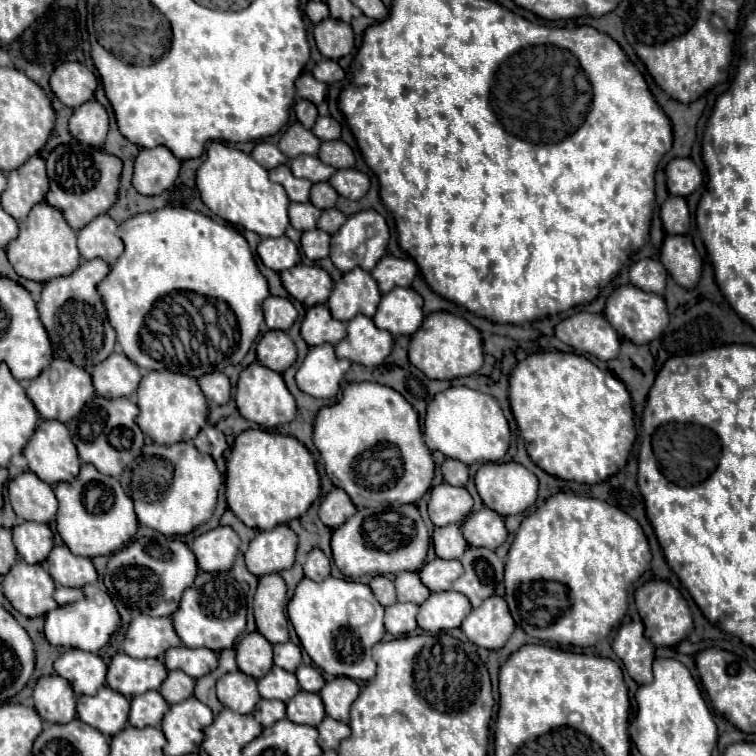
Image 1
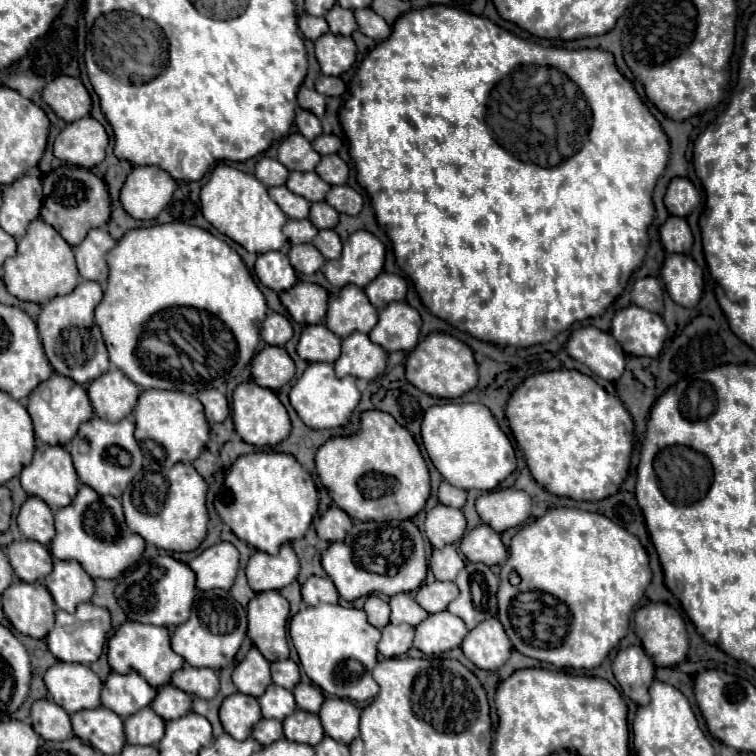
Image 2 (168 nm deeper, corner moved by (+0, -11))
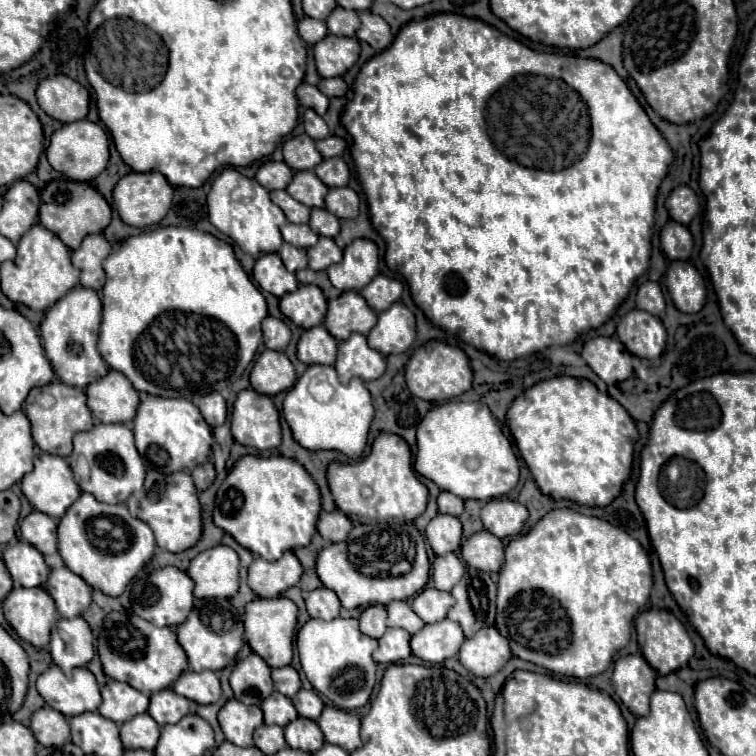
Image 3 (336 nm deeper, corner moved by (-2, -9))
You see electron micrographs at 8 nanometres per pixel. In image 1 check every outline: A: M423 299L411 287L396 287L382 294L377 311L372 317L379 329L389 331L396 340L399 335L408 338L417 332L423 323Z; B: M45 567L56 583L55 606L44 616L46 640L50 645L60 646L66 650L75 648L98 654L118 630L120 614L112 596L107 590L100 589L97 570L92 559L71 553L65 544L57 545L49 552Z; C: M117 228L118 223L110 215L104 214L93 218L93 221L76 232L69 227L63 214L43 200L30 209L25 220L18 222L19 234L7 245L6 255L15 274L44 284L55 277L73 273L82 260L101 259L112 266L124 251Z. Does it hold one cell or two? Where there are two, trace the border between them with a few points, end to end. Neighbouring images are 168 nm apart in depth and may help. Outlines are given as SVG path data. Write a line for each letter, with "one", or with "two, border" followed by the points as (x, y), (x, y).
A: one
B: two, border (98, 584), (84, 584), (80, 588), (56, 586)
C: two, border (76, 232), (76, 247), (82, 259)

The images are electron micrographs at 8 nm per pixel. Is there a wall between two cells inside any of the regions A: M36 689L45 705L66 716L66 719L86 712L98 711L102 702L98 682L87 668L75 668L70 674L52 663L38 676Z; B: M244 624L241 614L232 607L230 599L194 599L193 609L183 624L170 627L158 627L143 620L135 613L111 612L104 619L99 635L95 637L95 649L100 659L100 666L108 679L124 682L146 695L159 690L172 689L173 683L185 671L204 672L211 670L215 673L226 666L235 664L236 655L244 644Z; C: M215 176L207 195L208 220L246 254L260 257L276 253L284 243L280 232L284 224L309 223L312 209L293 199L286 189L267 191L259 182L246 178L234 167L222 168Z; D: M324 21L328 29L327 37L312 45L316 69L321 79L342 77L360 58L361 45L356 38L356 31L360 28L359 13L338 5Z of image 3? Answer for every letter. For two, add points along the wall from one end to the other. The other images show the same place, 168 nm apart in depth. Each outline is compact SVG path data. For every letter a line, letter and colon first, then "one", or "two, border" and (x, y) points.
A: one
B: two, border (176, 629), (175, 637), (186, 654), (189, 669)
C: two, border (270, 191), (270, 199), (282, 211), (288, 222)
D: two, border (327, 33), (341, 35), (355, 37)

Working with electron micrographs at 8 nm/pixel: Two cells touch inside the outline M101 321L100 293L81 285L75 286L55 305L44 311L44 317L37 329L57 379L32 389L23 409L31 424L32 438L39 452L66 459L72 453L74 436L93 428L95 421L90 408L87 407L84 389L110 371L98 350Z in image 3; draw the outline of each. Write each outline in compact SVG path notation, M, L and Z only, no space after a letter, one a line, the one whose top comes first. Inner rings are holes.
M81 285L75 286L59 299L55 305L44 311L38 334L51 362L55 378L75 388L86 389L87 385L108 374L110 368L98 350L98 339L102 321L100 293Z
M53 380L45 386L32 389L24 402L24 413L31 424L31 433L37 450L54 454L63 459L72 453L72 440L79 432L89 431L95 423L84 389L68 386L60 380Z

